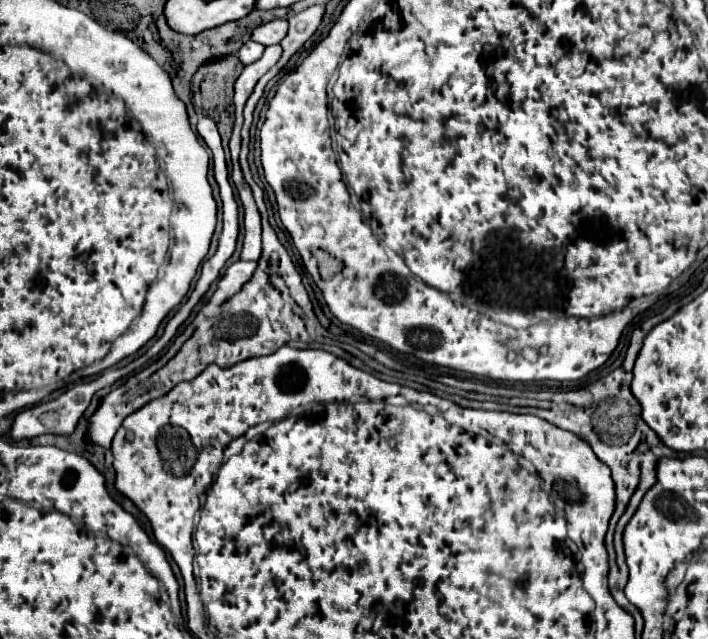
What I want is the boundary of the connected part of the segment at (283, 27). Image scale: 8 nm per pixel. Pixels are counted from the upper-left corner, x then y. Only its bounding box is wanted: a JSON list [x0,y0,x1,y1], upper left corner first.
[252,19,288,45]

